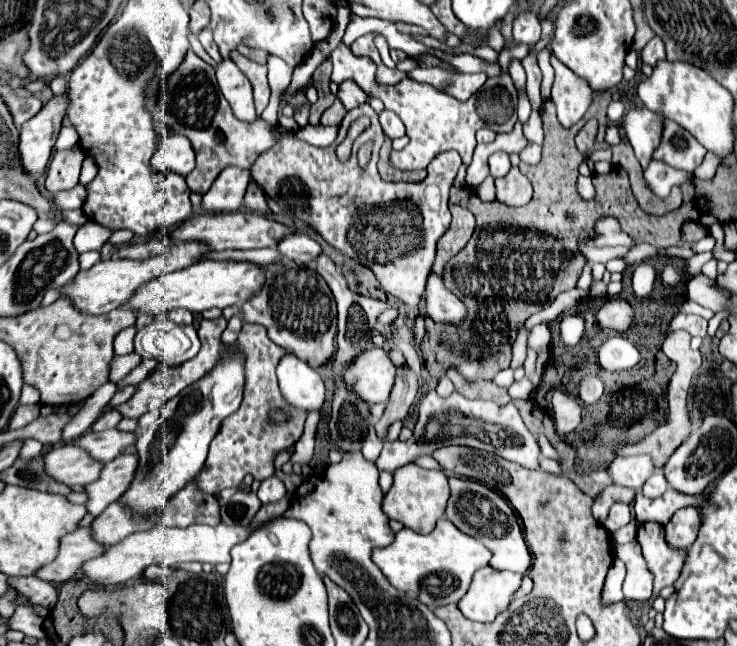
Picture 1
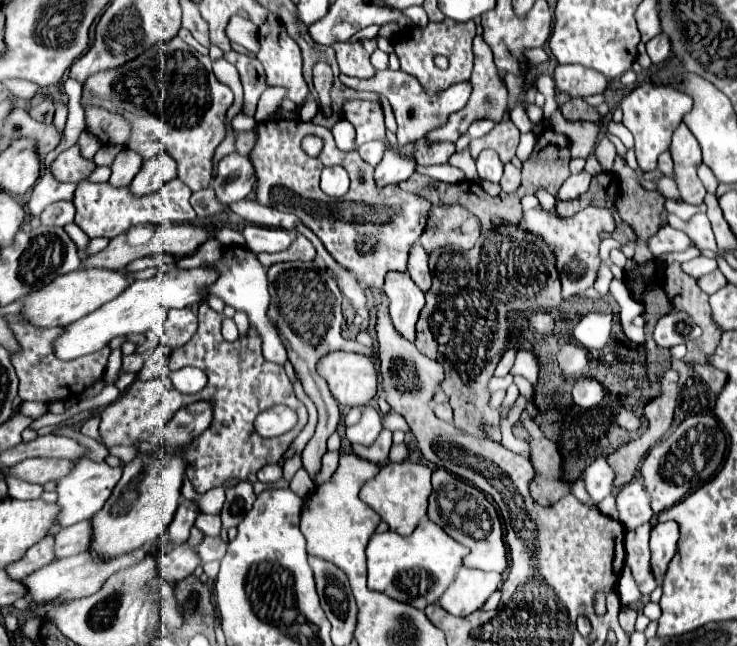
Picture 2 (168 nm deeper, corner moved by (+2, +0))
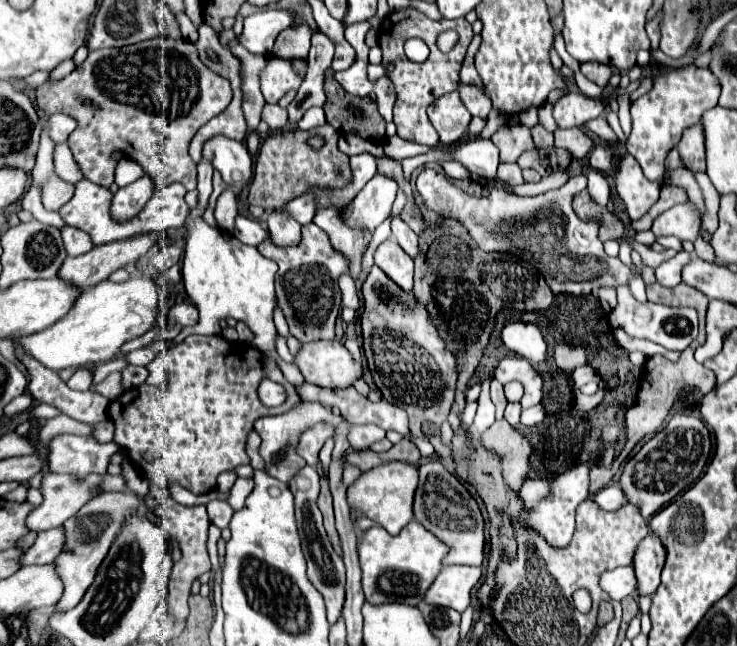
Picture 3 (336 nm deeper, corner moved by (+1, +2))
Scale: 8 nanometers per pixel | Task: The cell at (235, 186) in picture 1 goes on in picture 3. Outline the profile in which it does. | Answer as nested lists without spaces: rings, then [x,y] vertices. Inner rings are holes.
[[[217,135],[203,145],[203,155],[213,161],[213,167],[221,173],[227,185],[237,189],[249,185],[253,177],[253,157],[243,141]]]

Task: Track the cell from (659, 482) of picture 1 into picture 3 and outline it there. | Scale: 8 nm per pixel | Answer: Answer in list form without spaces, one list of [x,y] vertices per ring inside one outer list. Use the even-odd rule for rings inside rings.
[[[617,483],[607,485],[605,489],[601,489],[601,491],[599,491],[597,495],[593,495],[591,499],[593,499],[595,503],[599,503],[599,507],[605,507],[607,511],[617,511],[617,509],[621,509],[623,505],[629,503],[625,491],[623,491],[621,485],[617,485]]]

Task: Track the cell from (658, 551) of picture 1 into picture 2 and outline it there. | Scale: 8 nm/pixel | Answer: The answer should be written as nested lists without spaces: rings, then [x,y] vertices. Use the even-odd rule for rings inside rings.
[[[644,523],[638,529],[628,531],[626,541],[624,541],[626,553],[628,553],[628,567],[644,597],[648,597],[658,587],[658,581],[654,579],[654,575],[650,571],[650,547],[648,547],[650,529],[652,529],[652,525]]]

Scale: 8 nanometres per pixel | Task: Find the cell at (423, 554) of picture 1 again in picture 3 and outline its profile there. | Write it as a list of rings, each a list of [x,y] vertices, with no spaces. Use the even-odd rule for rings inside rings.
[[[415,519],[399,533],[389,535],[383,527],[371,527],[363,533],[359,545],[359,561],[363,569],[363,591],[369,603],[407,603],[419,605],[441,571],[441,561],[449,553],[449,547],[441,543],[431,531],[427,531]]]

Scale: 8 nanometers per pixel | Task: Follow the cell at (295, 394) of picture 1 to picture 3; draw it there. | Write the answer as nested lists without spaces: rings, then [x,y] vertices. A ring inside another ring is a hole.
[[[203,157],[197,165],[199,171],[199,205],[197,209],[191,209],[191,215],[187,219],[187,237],[185,237],[185,257],[183,257],[183,283],[185,291],[199,309],[199,323],[195,327],[183,329],[179,335],[185,339],[191,333],[201,335],[215,335],[215,323],[225,317],[233,317],[237,321],[243,321],[251,333],[255,335],[253,347],[259,351],[275,351],[277,341],[277,327],[273,323],[273,311],[275,311],[275,291],[273,291],[273,279],[277,273],[277,263],[271,259],[265,259],[257,247],[249,247],[245,243],[239,243],[231,233],[209,227],[201,215],[207,207],[207,199],[211,195],[211,177],[213,167]]]

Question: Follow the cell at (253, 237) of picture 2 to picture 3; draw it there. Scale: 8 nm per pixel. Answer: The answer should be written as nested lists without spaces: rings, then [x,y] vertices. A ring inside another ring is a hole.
[[[237,217],[235,219],[235,233],[233,233],[241,243],[245,243],[245,245],[253,245],[253,247],[257,247],[257,245],[261,245],[263,241],[267,241],[267,231],[259,225],[259,221],[251,221],[251,219],[247,219],[247,217]]]

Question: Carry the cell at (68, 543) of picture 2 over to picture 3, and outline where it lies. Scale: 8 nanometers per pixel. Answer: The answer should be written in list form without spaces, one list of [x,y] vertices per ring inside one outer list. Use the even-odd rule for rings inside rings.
[[[47,529],[37,535],[37,541],[29,547],[29,551],[23,555],[23,565],[45,565],[53,563],[59,553],[65,549],[65,531],[59,529]]]

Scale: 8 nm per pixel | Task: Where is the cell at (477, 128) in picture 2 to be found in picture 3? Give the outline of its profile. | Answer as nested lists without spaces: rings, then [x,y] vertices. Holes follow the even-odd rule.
[[[459,85],[459,93],[461,93],[461,99],[463,99],[465,107],[469,109],[469,113],[471,113],[473,117],[487,119],[489,111],[491,111],[491,99],[489,99],[481,89]]]

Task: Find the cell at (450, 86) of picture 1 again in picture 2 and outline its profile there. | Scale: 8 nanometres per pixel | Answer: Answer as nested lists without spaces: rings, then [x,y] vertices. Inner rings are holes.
[[[376,71],[376,75],[368,77],[368,79],[340,77],[340,81],[346,87],[352,87],[356,91],[378,91],[382,97],[388,99],[388,103],[392,105],[396,123],[398,123],[398,145],[414,142],[418,137],[424,137],[428,131],[444,125],[448,121],[448,115],[452,115],[454,111],[460,111],[470,97],[470,83],[456,83],[456,85],[448,87],[446,91],[430,97],[422,91],[420,83],[414,77],[410,77],[402,71]],[[409,110],[414,111],[414,117],[409,117]]]

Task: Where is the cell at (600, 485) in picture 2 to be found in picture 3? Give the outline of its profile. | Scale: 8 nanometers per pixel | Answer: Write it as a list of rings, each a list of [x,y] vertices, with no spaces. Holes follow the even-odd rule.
[[[577,465],[563,475],[557,475],[553,481],[551,495],[545,501],[539,501],[537,507],[533,507],[531,525],[555,547],[565,547],[571,541],[573,529],[575,529],[575,509],[579,503],[589,499],[589,465]]]

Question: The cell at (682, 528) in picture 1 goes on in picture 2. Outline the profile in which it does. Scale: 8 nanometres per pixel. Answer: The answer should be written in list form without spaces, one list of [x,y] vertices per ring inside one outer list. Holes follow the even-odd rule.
[[[674,521],[654,525],[650,531],[650,543],[652,543],[650,545],[650,551],[652,551],[650,567],[654,571],[654,577],[660,579],[666,573],[666,567],[676,553],[678,525],[674,525]]]

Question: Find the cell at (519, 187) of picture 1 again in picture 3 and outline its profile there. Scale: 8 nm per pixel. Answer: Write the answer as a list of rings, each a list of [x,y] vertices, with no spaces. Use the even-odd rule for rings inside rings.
[[[501,163],[497,177],[509,185],[521,185],[523,177],[521,177],[521,167],[517,163]]]

